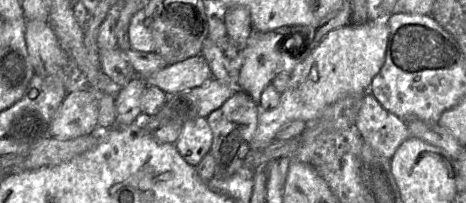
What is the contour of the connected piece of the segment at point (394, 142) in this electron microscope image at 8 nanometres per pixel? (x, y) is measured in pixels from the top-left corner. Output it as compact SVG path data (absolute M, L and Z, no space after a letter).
M370 92L363 97L355 127L366 143L389 159L409 137L405 120L387 111Z

